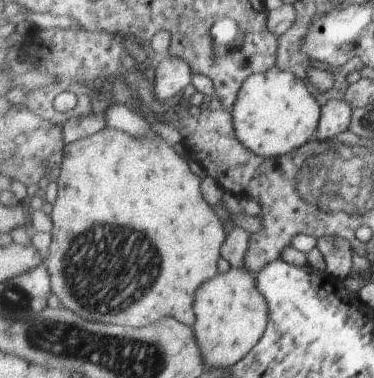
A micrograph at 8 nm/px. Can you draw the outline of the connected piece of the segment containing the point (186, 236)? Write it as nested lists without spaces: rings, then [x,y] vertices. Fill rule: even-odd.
[[[104,126],[100,132],[89,137],[84,137],[79,141],[66,145],[63,148],[63,161],[61,162],[61,171],[57,178],[57,197],[52,205],[53,229],[51,247],[46,255],[46,264],[51,274],[51,290],[57,296],[60,296],[62,304],[82,318],[96,320],[96,322],[108,322],[108,324],[122,324],[122,326],[146,326],[154,324],[164,316],[174,316],[180,322],[194,328],[196,322],[195,296],[200,286],[206,281],[211,281],[216,275],[216,264],[222,257],[224,241],[229,235],[228,230],[224,229],[224,224],[220,222],[218,214],[214,212],[212,205],[208,204],[202,196],[202,179],[192,172],[188,166],[188,157],[178,154],[176,150],[164,139],[152,135],[144,138],[133,137],[131,134],[124,133],[110,126]],[[104,224],[122,224],[134,230],[108,230]],[[144,232],[152,242],[136,242],[136,234]]]

